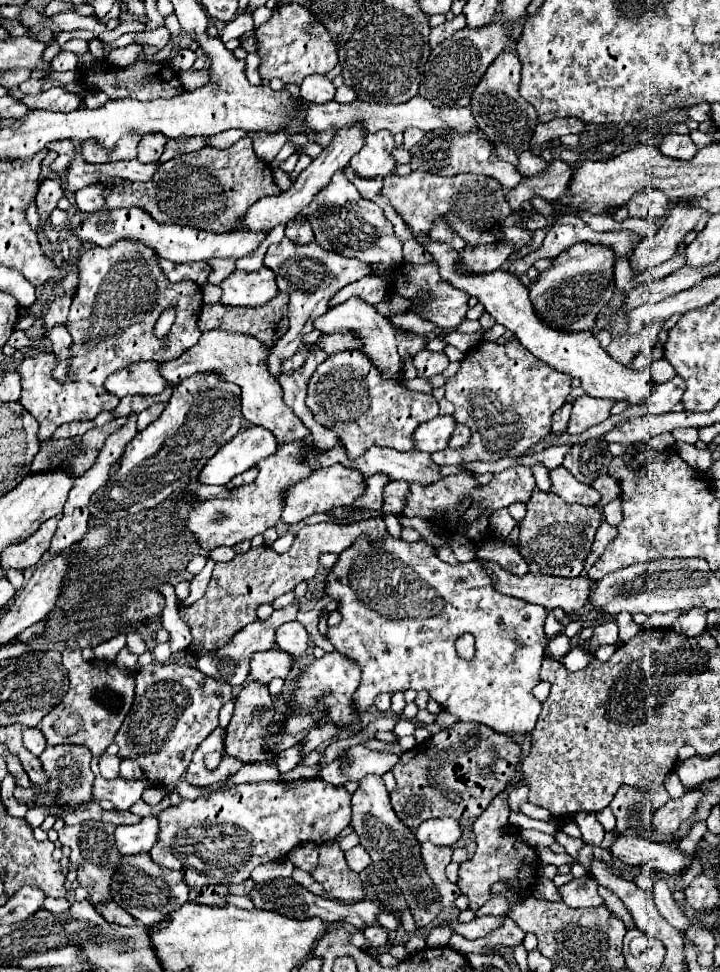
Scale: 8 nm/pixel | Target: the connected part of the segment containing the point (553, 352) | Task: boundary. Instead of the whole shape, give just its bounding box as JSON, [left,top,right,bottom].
[418,236,652,404]

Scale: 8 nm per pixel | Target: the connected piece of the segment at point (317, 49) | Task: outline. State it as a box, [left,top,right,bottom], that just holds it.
[256,4,336,84]

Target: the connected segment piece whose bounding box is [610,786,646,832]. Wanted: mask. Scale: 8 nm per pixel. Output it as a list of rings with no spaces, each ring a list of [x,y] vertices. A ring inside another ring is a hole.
[[[622,786],[618,788],[614,800],[610,802],[610,810],[612,814],[616,816],[616,832],[624,832],[628,830],[628,824],[626,824],[626,816],[632,808],[640,806],[646,802],[646,796],[642,792],[636,792],[634,788],[628,788],[628,786]]]

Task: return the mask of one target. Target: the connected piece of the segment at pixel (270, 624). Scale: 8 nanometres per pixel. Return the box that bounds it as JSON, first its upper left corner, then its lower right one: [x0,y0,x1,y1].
[198,588,322,686]

